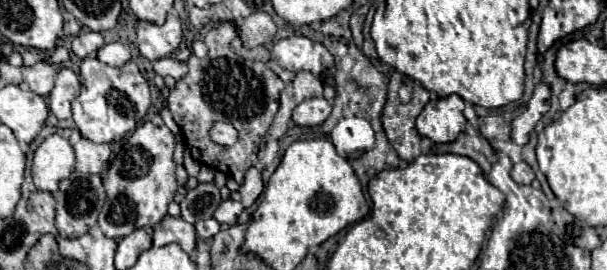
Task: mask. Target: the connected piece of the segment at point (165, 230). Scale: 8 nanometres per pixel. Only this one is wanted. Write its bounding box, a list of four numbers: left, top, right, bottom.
[153,216,195,254]

